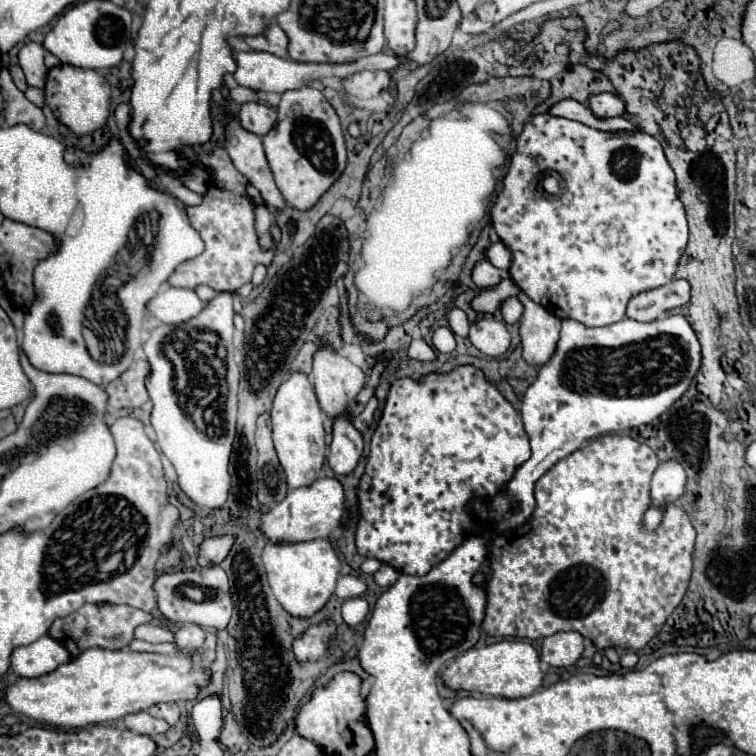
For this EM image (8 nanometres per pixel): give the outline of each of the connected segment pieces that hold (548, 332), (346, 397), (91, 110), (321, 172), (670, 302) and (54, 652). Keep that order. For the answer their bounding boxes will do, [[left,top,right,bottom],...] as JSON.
[[519,292,561,364],[311,346,367,418],[45,64,111,134],[263,86,347,210],[627,280,689,322],[11,636,69,678]]

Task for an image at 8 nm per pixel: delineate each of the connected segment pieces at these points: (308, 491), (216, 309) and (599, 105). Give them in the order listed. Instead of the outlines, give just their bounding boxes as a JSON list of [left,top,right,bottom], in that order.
[[263,478,343,544],[189,292,233,352],[591,94,625,118]]

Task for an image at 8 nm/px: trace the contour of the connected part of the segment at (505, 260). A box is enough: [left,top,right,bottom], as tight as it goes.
[487,242,511,270]

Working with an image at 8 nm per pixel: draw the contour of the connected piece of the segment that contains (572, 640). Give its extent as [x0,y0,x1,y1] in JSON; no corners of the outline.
[540,632,583,668]

